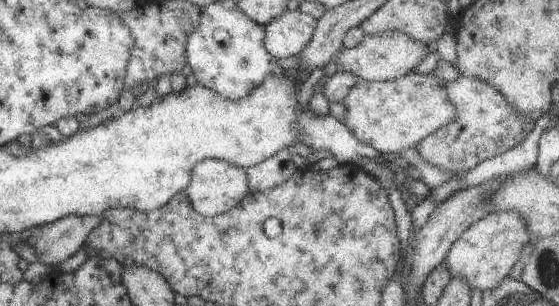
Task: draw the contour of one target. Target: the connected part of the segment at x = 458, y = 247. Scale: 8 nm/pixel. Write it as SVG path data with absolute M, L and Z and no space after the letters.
M496 211L472 223L450 247L443 262L450 273L450 279L460 277L471 290L492 290L500 285L504 277L510 276L512 267L520 259L522 249L529 241L526 221L524 217L520 217L518 211Z

